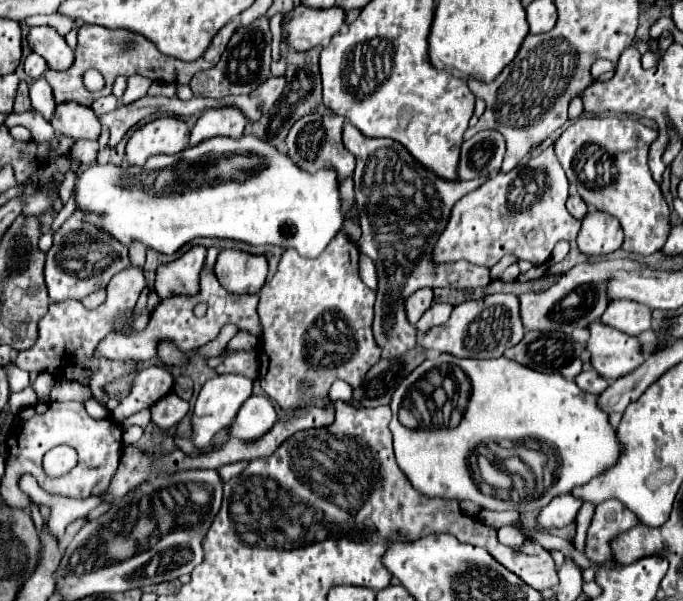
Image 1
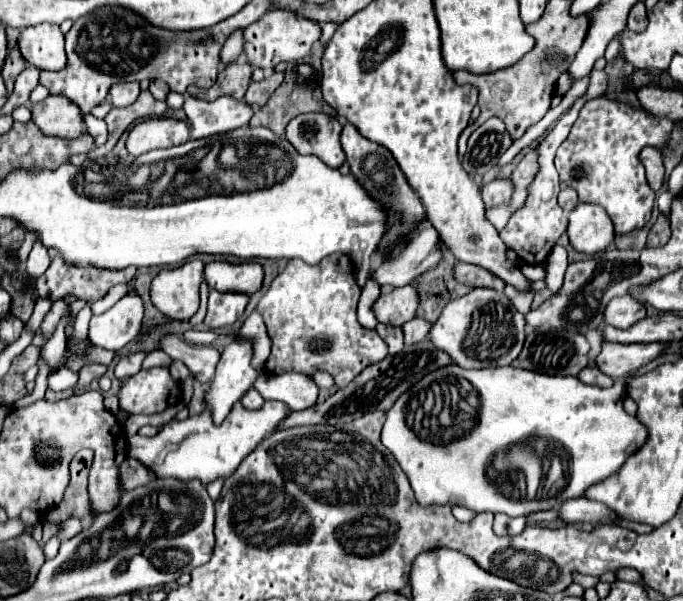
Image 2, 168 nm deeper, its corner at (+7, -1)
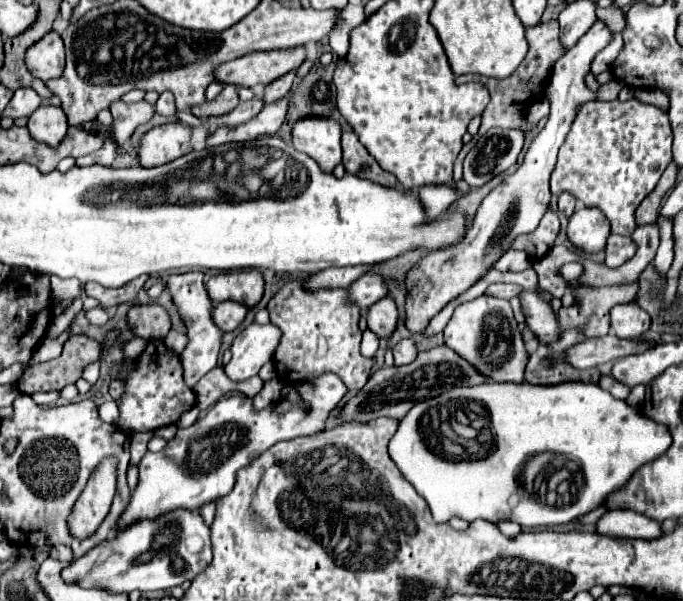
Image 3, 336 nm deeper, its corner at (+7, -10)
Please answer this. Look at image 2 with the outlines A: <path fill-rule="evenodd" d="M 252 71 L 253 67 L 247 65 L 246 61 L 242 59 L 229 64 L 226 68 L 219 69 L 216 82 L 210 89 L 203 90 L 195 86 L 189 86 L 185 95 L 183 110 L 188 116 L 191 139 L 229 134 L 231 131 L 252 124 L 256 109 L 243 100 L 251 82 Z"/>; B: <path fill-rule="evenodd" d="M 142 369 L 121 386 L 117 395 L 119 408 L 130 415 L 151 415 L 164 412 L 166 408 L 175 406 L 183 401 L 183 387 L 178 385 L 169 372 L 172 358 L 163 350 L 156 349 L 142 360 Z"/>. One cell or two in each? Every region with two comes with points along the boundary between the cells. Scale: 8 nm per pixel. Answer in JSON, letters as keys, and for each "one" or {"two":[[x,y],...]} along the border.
{"A":{"two":[[186,94],[206,100],[213,100],[221,95],[232,95],[242,99]]},"B":{"two":[[142,369],[155,366],[163,366],[168,369]]}}

